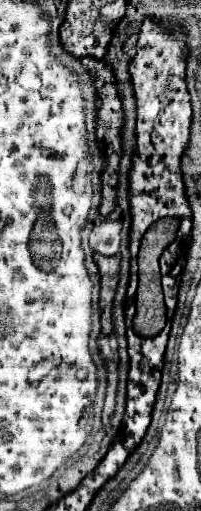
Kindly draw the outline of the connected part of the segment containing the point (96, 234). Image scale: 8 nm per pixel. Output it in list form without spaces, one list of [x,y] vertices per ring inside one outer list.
[[[105,220],[93,228],[89,236],[89,248],[103,256],[113,256],[119,252],[119,220]]]

